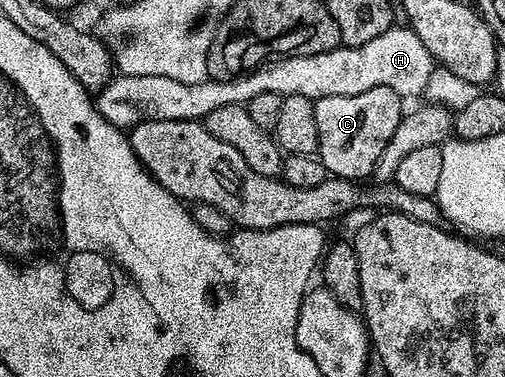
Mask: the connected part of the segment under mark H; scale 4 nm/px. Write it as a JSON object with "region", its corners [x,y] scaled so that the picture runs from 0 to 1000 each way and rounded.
{"region":[[[782,66],[752,88],[752,98],[729,109],[729,119],[671,119],[650,141],[537,162],[509,188],[451,215],[416,210],[388,225],[364,225],[360,215],[341,215],[341,204],[261,204],[234,194],[212,231],[192,244],[190,271],[196,300],[222,332],[255,342],[285,321],[400,321],[412,300],[420,300],[420,289],[469,273],[485,279],[515,247],[547,247],[560,257],[592,252],[626,265],[729,247],[729,236],[766,231],[788,252],[810,257],[844,241],[861,186],[861,156],[818,77],[810,66]]]}

